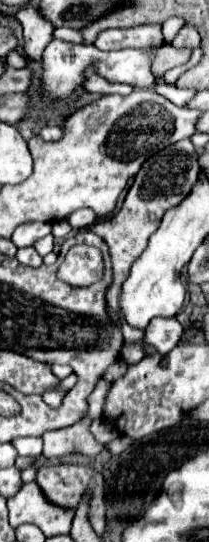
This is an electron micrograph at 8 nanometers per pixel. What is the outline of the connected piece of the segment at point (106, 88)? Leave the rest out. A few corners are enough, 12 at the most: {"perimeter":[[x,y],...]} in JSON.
{"perimeter":[[93,68],[83,78],[85,92],[129,94],[133,86],[107,82]]}

